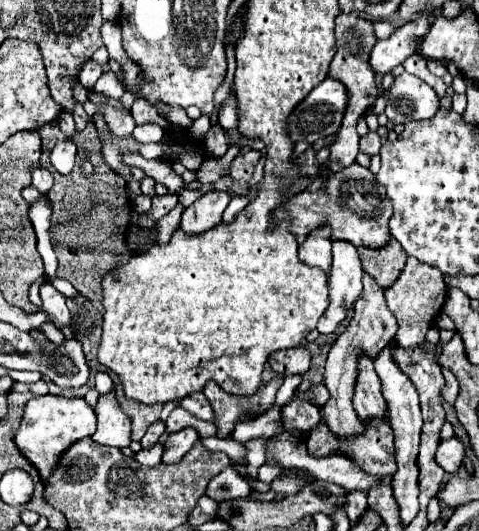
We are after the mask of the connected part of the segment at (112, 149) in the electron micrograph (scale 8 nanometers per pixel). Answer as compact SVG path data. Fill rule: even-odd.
M102 111L94 113L92 119L94 119L94 125L96 125L98 133L100 133L102 155L104 155L104 161L108 163L108 167L110 167L114 173L122 175L128 183L140 181L140 175L144 175L144 173L142 173L138 167L126 165L126 163L124 163L124 155L126 155L126 151L138 153L138 149L140 149L142 143L138 143L134 137L118 137L118 135L114 135L114 133L110 131L110 127L108 127Z

